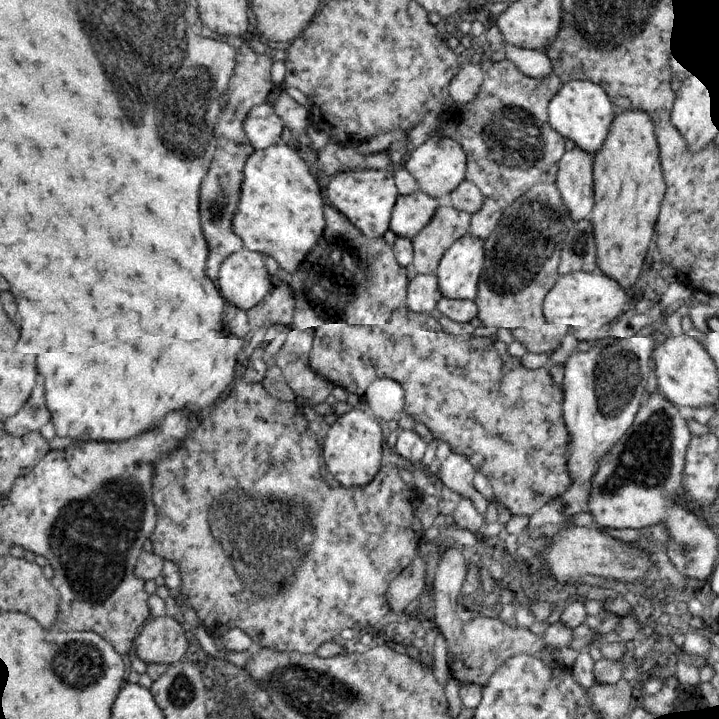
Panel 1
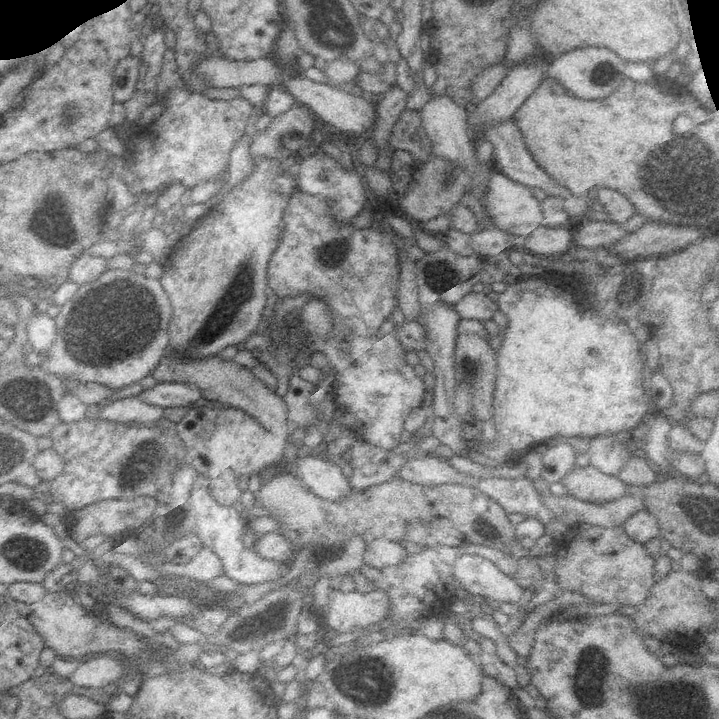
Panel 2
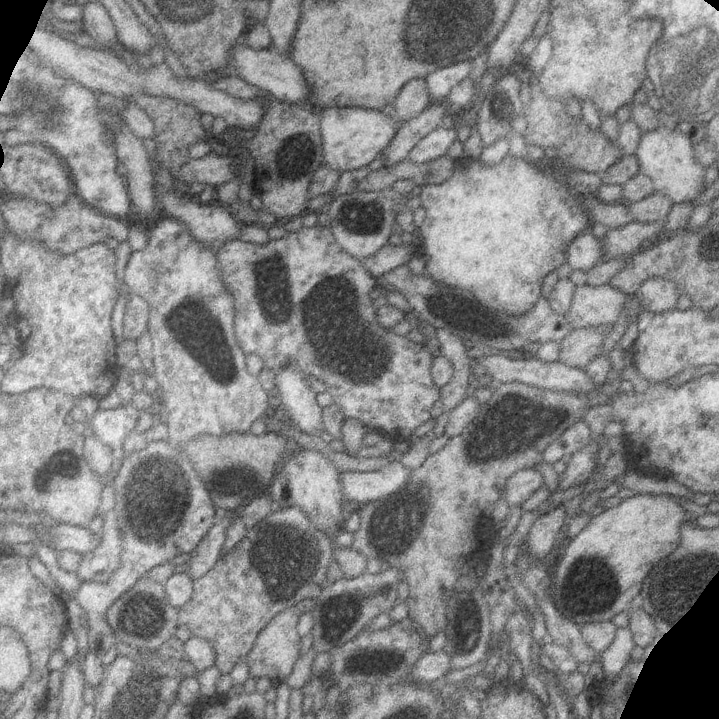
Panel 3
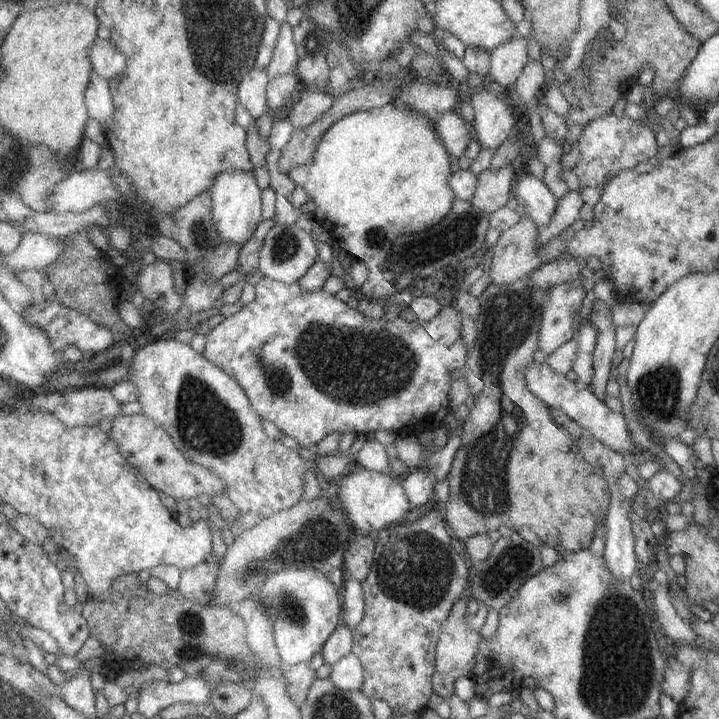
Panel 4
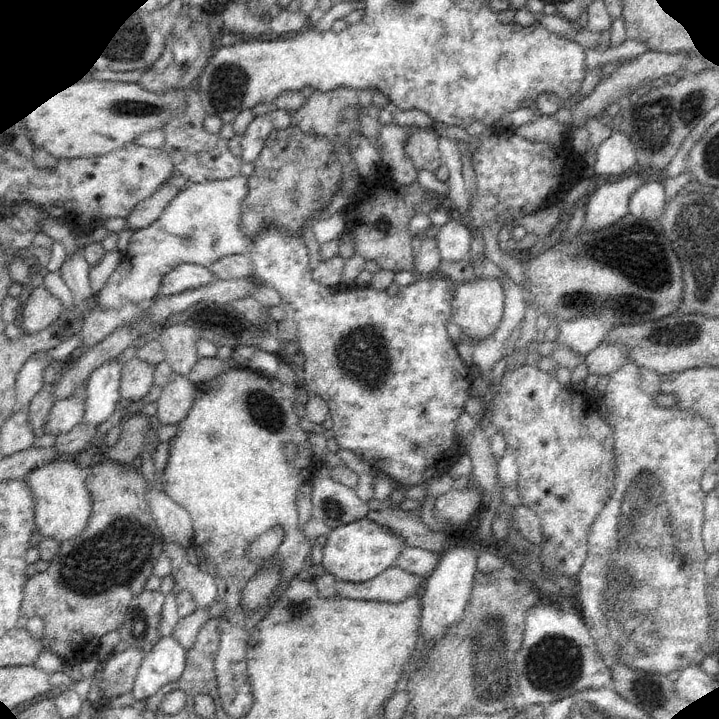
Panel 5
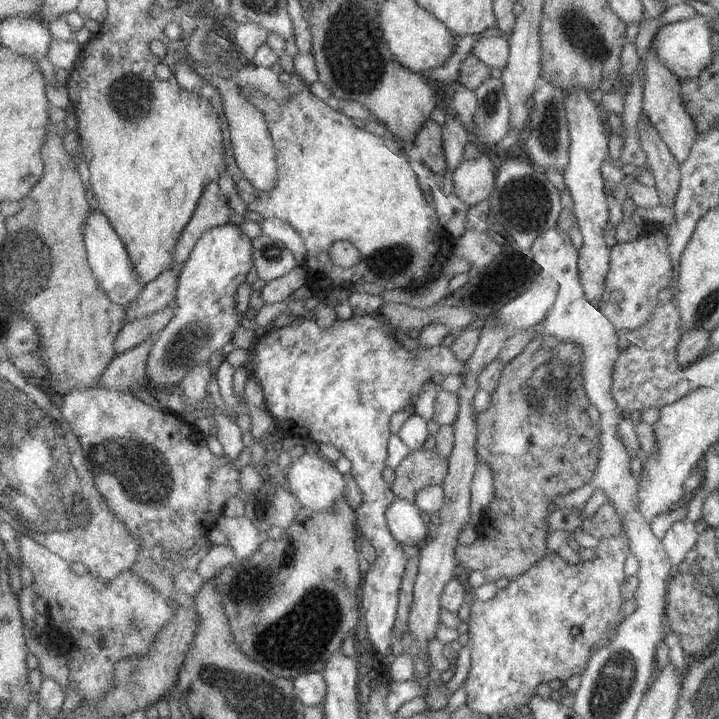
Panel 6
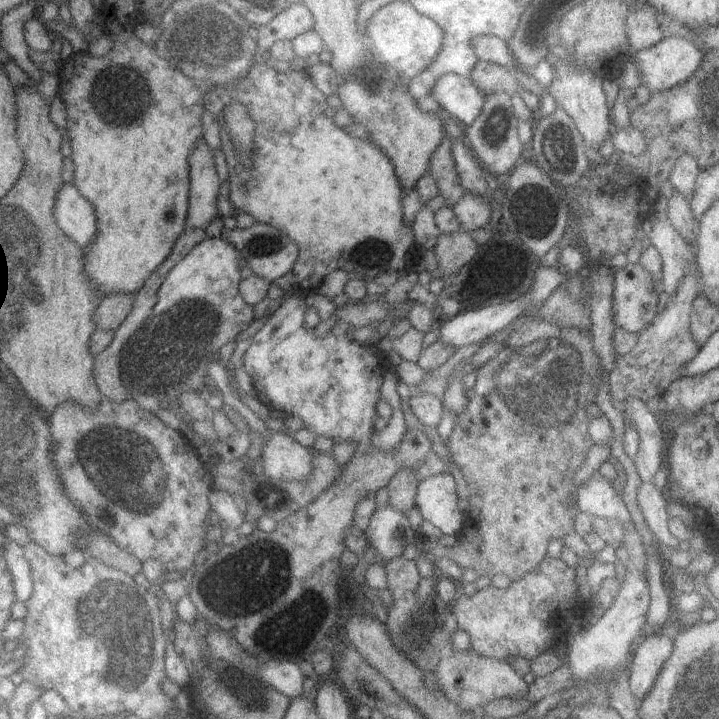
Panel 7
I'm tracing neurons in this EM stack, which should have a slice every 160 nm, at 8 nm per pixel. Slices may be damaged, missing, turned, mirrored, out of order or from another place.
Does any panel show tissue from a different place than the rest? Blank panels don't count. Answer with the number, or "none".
1

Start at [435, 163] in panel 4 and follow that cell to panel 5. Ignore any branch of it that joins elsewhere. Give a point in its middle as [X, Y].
[228, 469]

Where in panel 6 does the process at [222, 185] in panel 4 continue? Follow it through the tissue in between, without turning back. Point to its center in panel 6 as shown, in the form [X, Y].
[205, 315]

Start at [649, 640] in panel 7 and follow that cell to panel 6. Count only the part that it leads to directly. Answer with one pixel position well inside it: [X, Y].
[658, 706]

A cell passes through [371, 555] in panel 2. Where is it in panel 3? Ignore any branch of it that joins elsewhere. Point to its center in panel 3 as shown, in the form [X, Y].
[522, 484]

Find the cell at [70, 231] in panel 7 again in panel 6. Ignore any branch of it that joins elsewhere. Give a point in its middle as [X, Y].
[113, 267]

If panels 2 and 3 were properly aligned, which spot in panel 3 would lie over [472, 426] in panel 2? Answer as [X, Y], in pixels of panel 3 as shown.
[484, 342]

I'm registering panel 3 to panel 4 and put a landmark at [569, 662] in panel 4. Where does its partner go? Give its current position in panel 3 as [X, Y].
[364, 714]

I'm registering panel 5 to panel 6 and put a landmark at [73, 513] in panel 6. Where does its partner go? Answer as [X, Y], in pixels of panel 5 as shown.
[661, 500]

